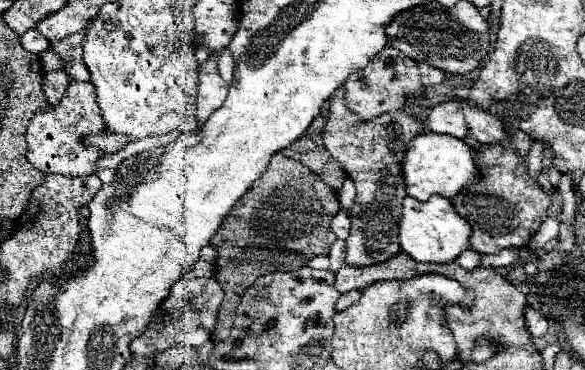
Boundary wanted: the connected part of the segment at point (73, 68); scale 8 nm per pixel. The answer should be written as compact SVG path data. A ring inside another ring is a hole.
M86 28L76 32L76 34L66 36L64 40L50 42L50 46L48 46L48 50L52 50L54 54L60 56L60 60L64 64L62 70L70 76L70 80L88 80L90 78L88 68L82 62L82 40L84 40L84 34L86 34Z

